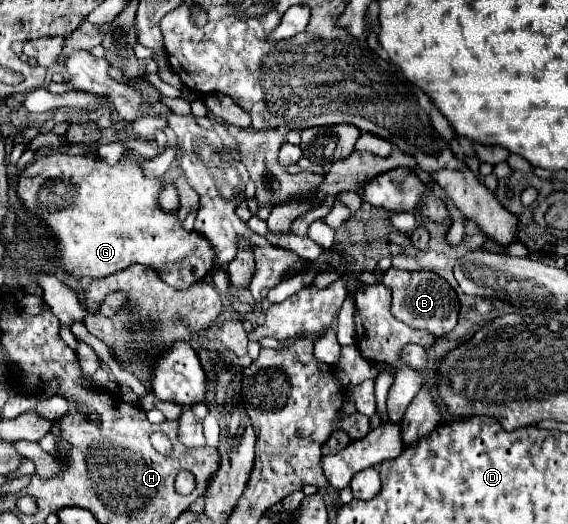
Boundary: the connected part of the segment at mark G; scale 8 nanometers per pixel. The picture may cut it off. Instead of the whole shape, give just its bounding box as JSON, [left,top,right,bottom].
[18,151,216,289]

